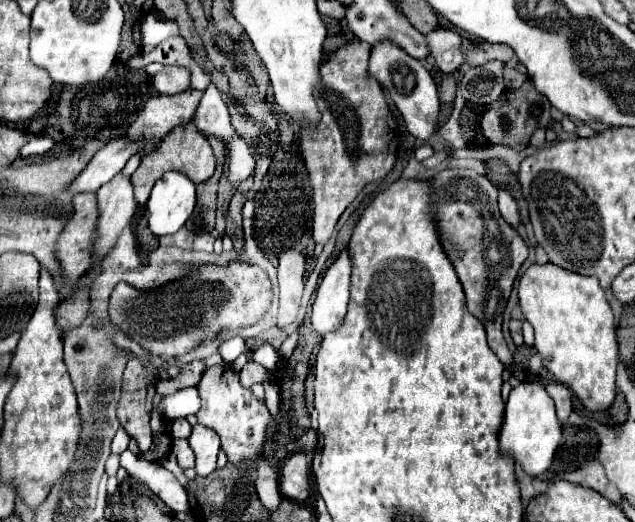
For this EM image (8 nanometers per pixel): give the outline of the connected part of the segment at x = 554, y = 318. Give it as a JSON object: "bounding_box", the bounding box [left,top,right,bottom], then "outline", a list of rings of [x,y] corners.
{"bounding_box":[518,263,618,411],"outline":[[[554,263],[532,265],[520,277],[518,297],[526,321],[534,327],[534,347],[544,367],[572,389],[588,411],[606,411],[616,397],[618,343],[614,315],[598,279],[564,271]]]}

